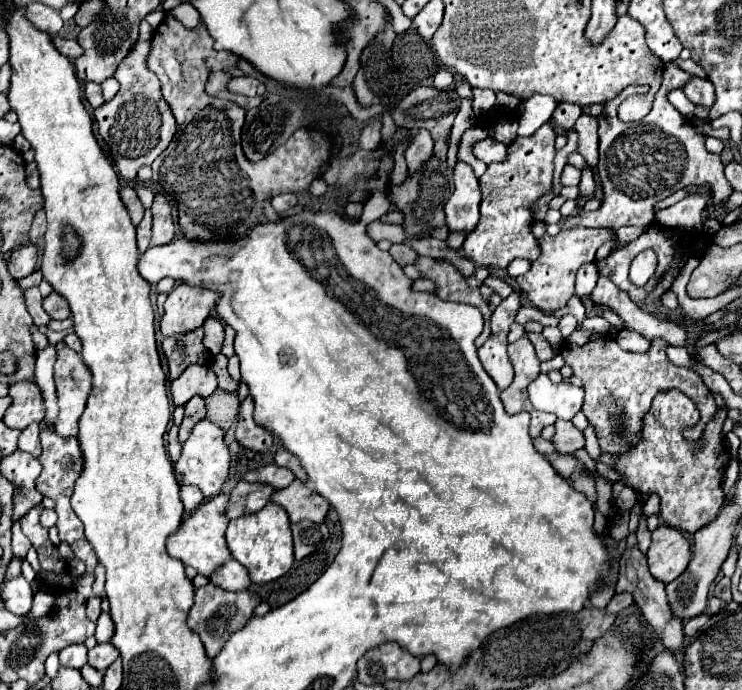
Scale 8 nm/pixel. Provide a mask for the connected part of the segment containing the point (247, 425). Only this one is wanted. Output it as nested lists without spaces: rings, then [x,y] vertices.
[[[246,397],[242,401],[238,423],[236,423],[236,441],[242,447],[252,449],[252,451],[268,451],[274,445],[274,437],[272,433],[268,433],[266,429],[254,423],[252,413],[254,413],[254,403],[250,397]]]

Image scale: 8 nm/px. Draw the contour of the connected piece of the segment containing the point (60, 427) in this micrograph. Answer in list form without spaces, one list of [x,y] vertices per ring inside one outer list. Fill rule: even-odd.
[[[58,343],[56,351],[58,359],[54,365],[54,383],[60,413],[54,423],[54,429],[62,437],[72,437],[76,435],[78,417],[84,411],[88,393],[92,389],[92,375],[84,365],[82,357],[66,343]]]

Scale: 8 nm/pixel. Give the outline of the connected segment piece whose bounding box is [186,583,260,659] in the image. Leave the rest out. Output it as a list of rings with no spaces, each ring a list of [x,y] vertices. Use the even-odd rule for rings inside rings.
[[[208,583],[206,587],[196,589],[194,605],[192,605],[190,613],[188,613],[186,625],[202,639],[206,655],[212,659],[212,657],[216,657],[218,649],[222,649],[222,645],[228,641],[230,633],[234,633],[236,629],[242,629],[246,625],[246,621],[252,617],[254,607],[258,603],[260,603],[260,597],[250,589],[234,593],[234,591],[224,591],[224,589],[216,587],[216,585],[212,585],[212,583]]]

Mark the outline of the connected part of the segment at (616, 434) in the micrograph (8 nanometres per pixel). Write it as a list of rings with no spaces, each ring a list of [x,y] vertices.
[[[600,337],[598,341],[590,341],[586,345],[568,343],[562,347],[560,353],[566,359],[566,365],[570,365],[574,369],[574,375],[582,381],[582,413],[594,427],[602,453],[616,457],[624,451],[630,451],[640,441],[642,417],[648,413],[653,398],[659,392],[673,389],[670,387],[690,393],[702,413],[702,429],[706,429],[706,425],[712,421],[716,413],[716,403],[710,389],[704,385],[702,377],[692,367],[678,367],[670,363],[664,353],[666,345],[668,343],[664,339],[654,339],[648,353],[630,353],[620,349],[614,339]]]

